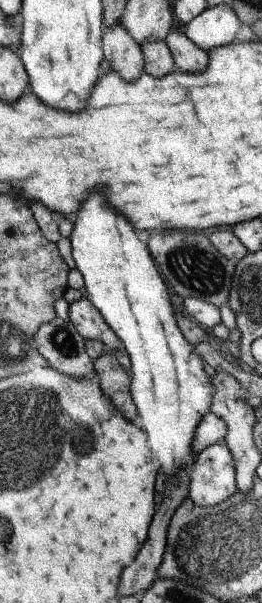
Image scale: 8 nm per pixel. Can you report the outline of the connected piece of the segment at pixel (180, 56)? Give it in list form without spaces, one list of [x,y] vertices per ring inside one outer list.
[[[172,29],[165,37],[175,63],[175,70],[183,72],[201,72],[208,68],[209,55],[198,47],[185,33]]]

